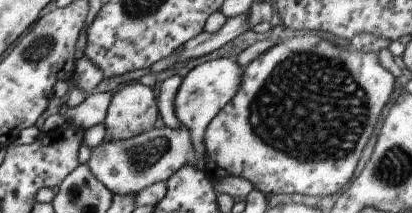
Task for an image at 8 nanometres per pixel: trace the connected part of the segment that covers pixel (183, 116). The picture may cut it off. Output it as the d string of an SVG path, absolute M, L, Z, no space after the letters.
M217 58L204 61L195 67L192 67L176 90L173 106L176 119L180 124L189 129L191 142L195 147L196 169L202 171L205 162L205 149L203 148L203 133L211 117L226 105L226 102L235 95L236 88L241 76L240 68L231 58Z

